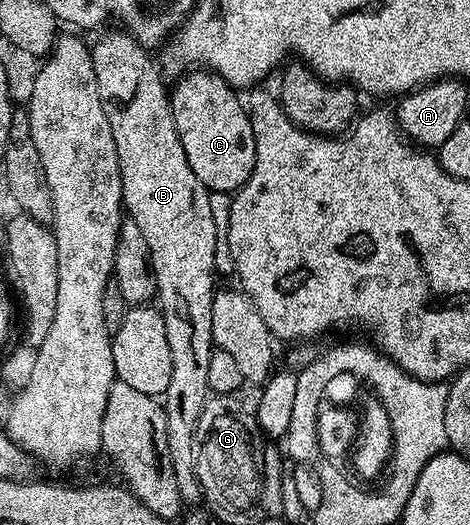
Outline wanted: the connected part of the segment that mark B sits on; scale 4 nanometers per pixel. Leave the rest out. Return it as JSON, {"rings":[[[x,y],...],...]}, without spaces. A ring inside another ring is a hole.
{"rings":[[[117,29],[93,43],[92,68],[96,68],[100,104],[104,104],[104,116],[108,116],[112,140],[116,140],[122,205],[129,221],[140,228],[148,243],[150,267],[158,285],[156,302],[164,316],[168,348],[172,348],[172,380],[164,405],[176,488],[183,503],[198,504],[204,498],[198,479],[198,425],[211,393],[208,360],[212,360],[216,348],[212,336],[216,224],[212,220],[211,191],[196,180],[196,172],[192,172],[188,156],[184,156],[184,144],[180,144],[170,107],[170,90],[162,83],[164,74],[159,63],[150,59],[151,51],[129,32]]]}

